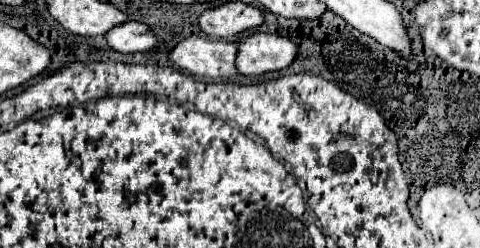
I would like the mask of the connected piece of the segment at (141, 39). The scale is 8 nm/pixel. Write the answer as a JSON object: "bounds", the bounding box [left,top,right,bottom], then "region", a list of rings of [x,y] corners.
{"bounds":[107,22,157,54],"region":[[[125,22],[121,26],[115,26],[107,34],[107,42],[113,50],[123,54],[135,54],[135,52],[147,52],[157,46],[157,38],[151,32],[147,24],[141,22]]]}

